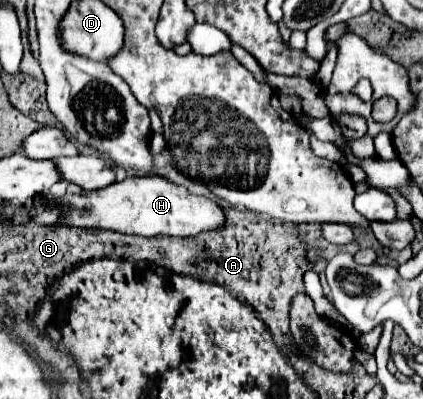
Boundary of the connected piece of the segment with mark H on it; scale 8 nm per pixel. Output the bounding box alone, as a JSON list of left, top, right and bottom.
[40,175,224,237]

